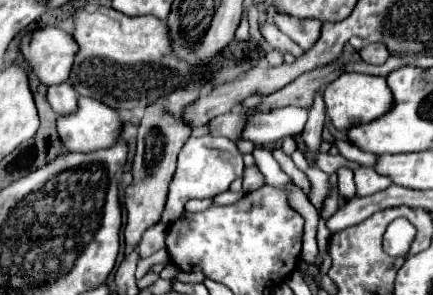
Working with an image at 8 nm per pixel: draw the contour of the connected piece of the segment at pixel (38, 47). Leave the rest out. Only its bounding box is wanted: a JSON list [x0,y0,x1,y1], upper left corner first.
[22,27,78,85]

